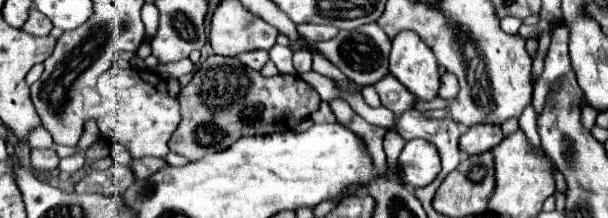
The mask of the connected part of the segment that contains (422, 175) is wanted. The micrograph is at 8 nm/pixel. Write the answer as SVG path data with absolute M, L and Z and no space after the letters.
M412 139L404 145L398 157L398 175L404 185L414 189L430 185L440 173L440 157L432 143L424 139Z

